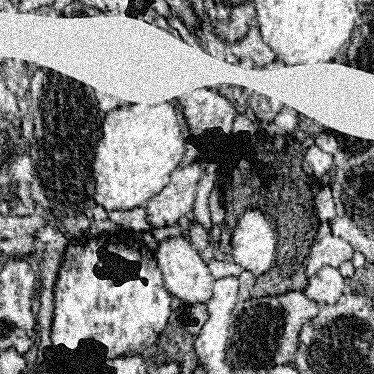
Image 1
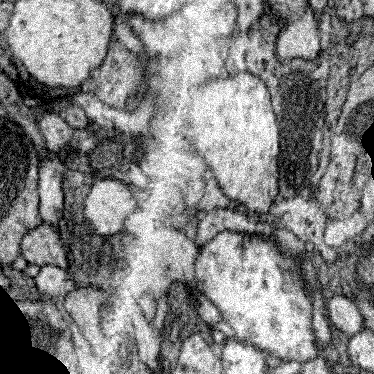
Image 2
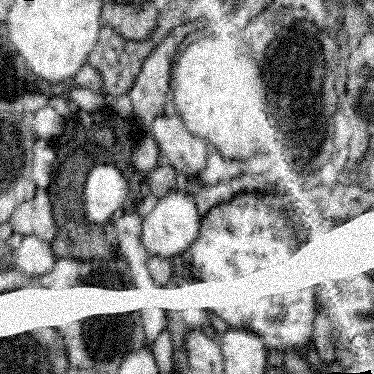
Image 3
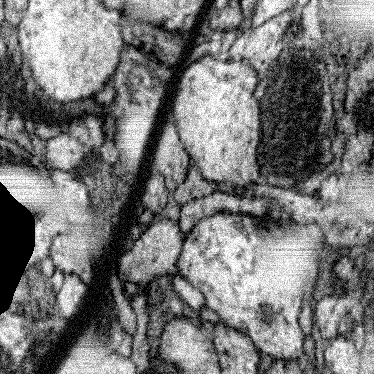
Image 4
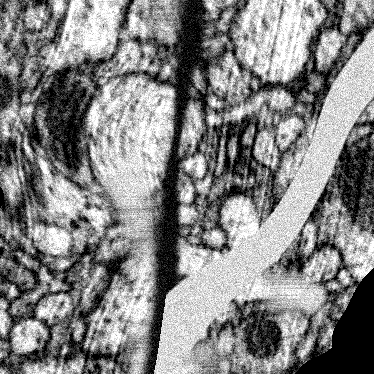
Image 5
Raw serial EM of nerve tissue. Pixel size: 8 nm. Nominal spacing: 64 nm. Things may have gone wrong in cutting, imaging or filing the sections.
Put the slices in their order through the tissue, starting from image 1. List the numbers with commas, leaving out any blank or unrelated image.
1, 3, 4, 2, 5

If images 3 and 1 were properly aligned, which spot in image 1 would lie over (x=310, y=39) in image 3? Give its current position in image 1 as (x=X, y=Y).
(x=55, y=84)

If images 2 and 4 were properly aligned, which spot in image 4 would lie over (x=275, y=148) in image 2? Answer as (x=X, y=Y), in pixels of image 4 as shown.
(x=257, y=136)

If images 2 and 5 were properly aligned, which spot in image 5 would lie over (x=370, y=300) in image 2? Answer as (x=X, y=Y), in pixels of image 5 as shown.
(x=21, y=294)

